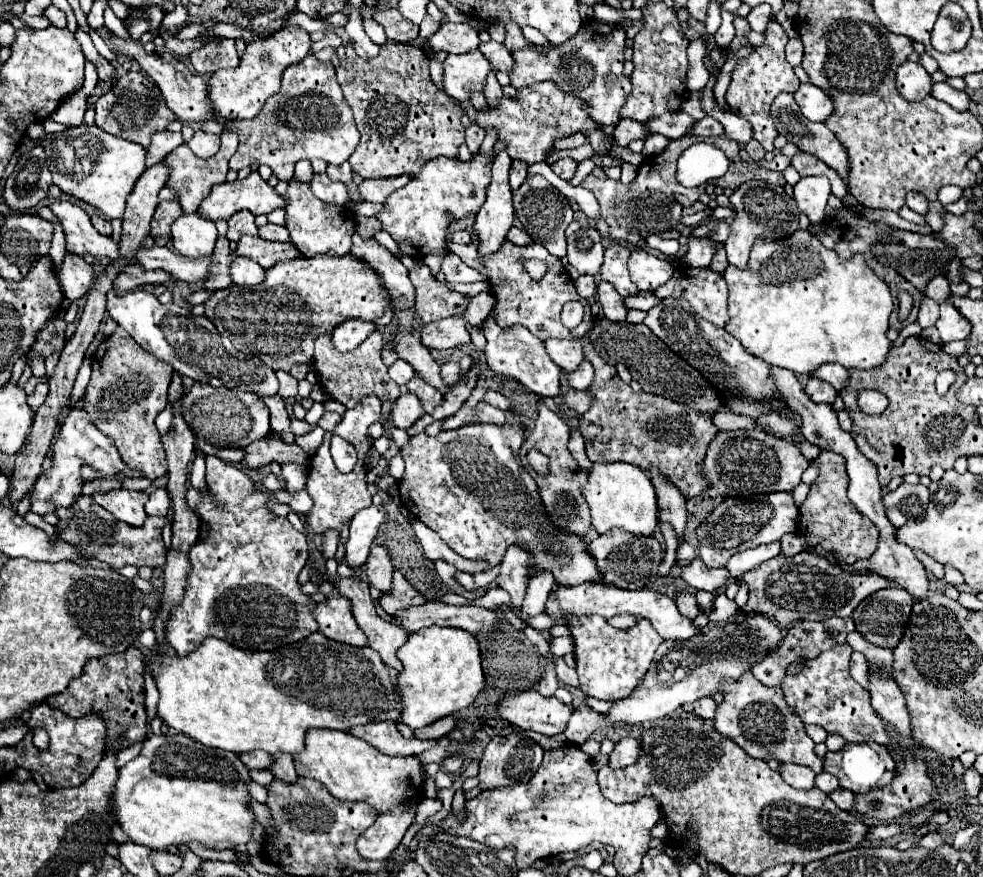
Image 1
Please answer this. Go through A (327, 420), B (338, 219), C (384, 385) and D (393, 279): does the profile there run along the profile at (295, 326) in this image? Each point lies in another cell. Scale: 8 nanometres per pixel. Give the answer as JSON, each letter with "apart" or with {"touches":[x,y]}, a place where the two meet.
{"A":"apart","B":{"touches":[324,254]},"C":{"touches":[314,344]},"D":{"touches":[363,260]}}

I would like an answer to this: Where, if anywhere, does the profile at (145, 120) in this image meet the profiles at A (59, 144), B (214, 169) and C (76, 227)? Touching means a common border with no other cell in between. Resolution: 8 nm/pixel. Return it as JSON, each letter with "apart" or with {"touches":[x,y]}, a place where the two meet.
{"A":{"touches":[119,137]},"B":"apart","C":"apart"}

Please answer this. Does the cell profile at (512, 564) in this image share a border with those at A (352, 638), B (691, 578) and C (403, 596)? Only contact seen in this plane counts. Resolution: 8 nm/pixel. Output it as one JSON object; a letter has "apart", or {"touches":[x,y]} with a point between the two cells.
{"A":"apart","B":"apart","C":"apart"}

